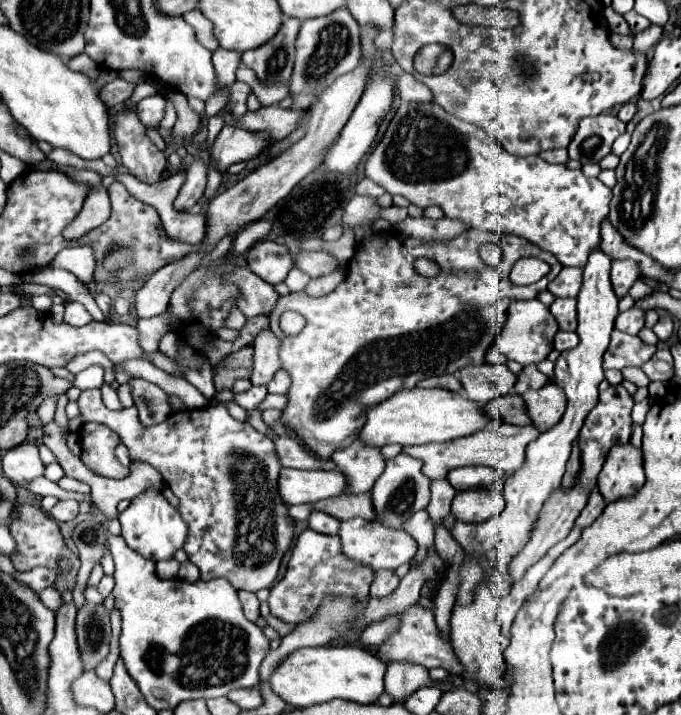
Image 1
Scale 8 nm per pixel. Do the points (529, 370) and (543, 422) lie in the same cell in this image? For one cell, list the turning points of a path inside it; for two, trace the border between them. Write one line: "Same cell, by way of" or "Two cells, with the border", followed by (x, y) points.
Two cells, with the border (521, 394), (524, 394), (526, 391), (532, 389), (536, 390), (537, 388), (544, 387), (544, 385), (547, 384), (549, 380)

